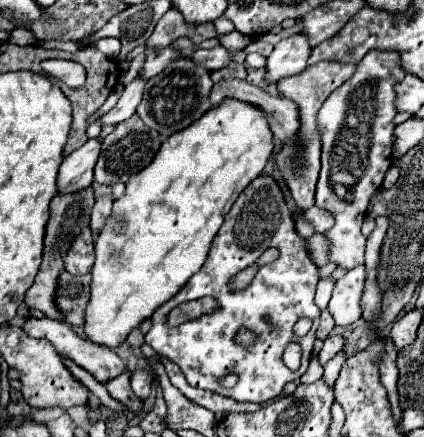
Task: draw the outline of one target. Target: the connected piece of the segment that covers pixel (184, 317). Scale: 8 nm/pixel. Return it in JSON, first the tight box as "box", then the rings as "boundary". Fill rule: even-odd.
{"box":[169,298,215,326],"boundary":[[[201,298],[201,300],[192,300],[182,303],[169,314],[169,324],[171,326],[179,326],[181,322],[199,318],[205,312],[213,312],[215,310],[215,300],[213,298]]]}

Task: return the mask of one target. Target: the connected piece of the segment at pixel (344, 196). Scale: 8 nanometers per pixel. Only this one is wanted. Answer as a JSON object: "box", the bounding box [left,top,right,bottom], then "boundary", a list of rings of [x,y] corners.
{"box":[315,52,405,270],"boundary":[[[369,52],[359,64],[353,78],[349,78],[333,96],[325,100],[325,104],[319,110],[319,126],[321,126],[321,140],[323,140],[323,154],[321,154],[321,174],[317,182],[315,192],[315,206],[331,212],[335,224],[331,230],[325,232],[325,238],[329,240],[329,262],[335,262],[343,270],[351,270],[359,264],[363,264],[363,250],[365,250],[365,236],[361,234],[361,224],[365,220],[365,212],[369,206],[369,200],[373,192],[381,188],[383,172],[391,168],[391,146],[393,146],[393,118],[395,118],[395,106],[393,106],[393,86],[405,76],[403,68],[399,66],[399,54],[397,52]]]}

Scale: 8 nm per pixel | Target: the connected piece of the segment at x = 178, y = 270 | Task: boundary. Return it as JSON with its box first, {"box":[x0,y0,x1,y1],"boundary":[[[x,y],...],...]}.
{"box":[85,98,273,348],"boundary":[[[231,98],[217,108],[211,108],[211,112],[201,116],[201,120],[169,136],[161,144],[153,162],[127,180],[125,196],[115,200],[105,228],[95,236],[91,298],[85,308],[85,338],[89,338],[89,342],[107,348],[121,346],[131,330],[151,318],[155,308],[171,300],[189,282],[189,278],[199,272],[209,254],[211,242],[223,224],[223,216],[231,210],[245,186],[261,174],[271,152],[273,134],[265,112]]]}

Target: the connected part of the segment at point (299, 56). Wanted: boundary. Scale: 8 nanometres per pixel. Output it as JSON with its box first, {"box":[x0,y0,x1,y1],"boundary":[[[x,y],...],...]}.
{"box":[265,34,311,84],"boundary":[[[295,34],[281,40],[267,58],[265,80],[269,84],[275,84],[285,76],[295,76],[297,72],[303,72],[307,68],[309,52],[311,46],[307,42],[307,36],[303,34]]]}

